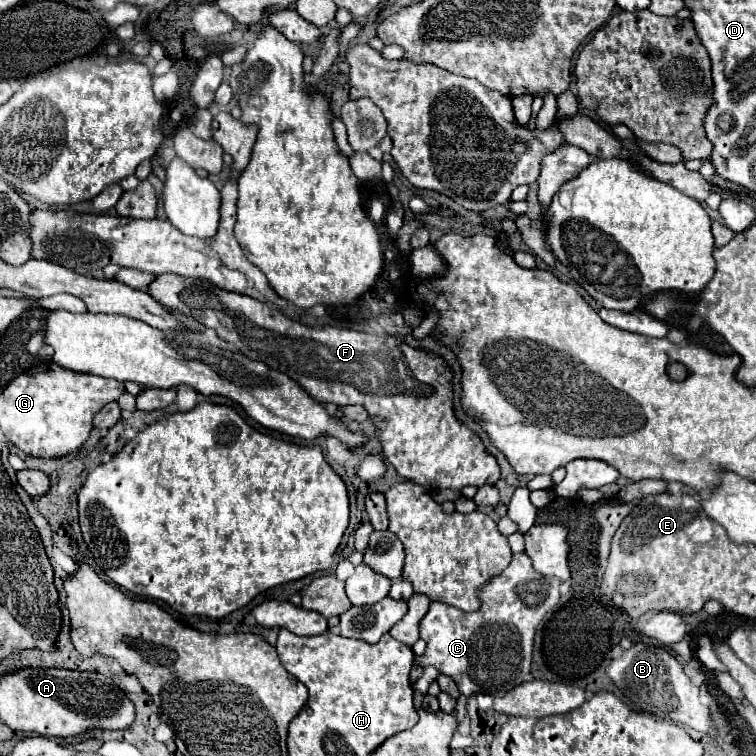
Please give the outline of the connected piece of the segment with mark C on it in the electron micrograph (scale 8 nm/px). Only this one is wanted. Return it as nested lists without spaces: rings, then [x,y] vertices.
[[[514,554],[508,568],[500,576],[492,578],[488,586],[480,590],[482,606],[478,612],[468,614],[448,604],[440,602],[430,604],[428,614],[420,622],[420,638],[426,640],[426,652],[416,662],[420,666],[434,666],[440,674],[450,676],[458,684],[460,692],[468,698],[474,694],[490,694],[490,696],[506,694],[508,690],[516,688],[530,676],[534,634],[541,622],[558,606],[560,600],[558,588],[560,588],[558,578],[538,574],[532,568],[532,560],[526,554]]]

